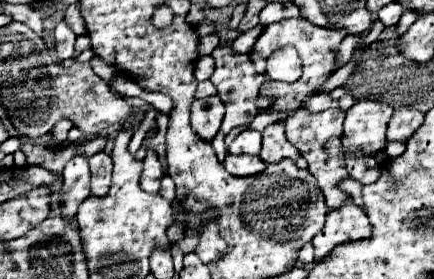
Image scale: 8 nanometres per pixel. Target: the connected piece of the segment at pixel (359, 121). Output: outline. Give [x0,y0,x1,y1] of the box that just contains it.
[344,99,392,155]

